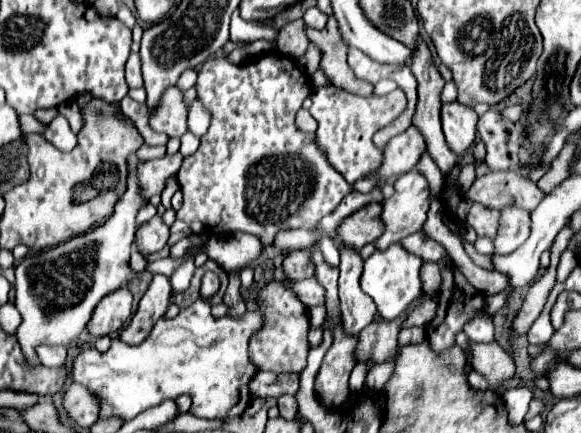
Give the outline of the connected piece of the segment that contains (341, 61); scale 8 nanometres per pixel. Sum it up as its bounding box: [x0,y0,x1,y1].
[309,16,373,96]

